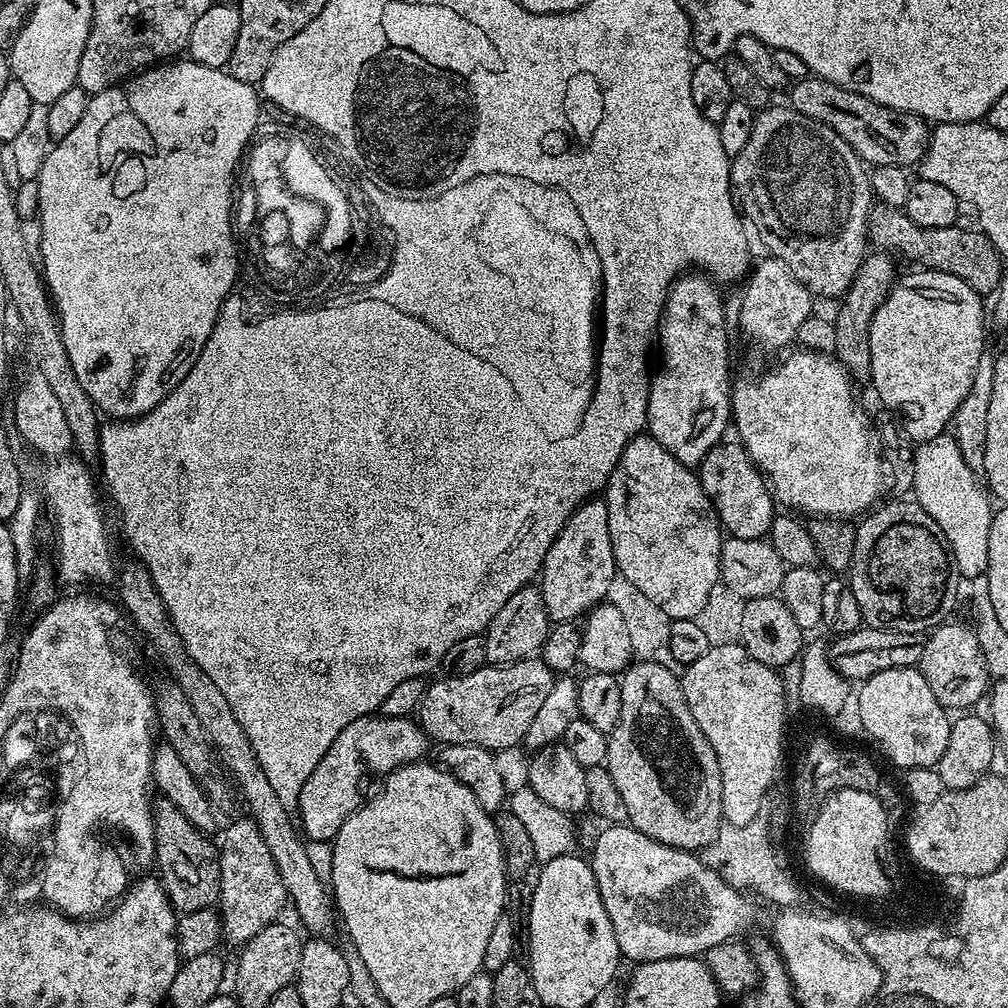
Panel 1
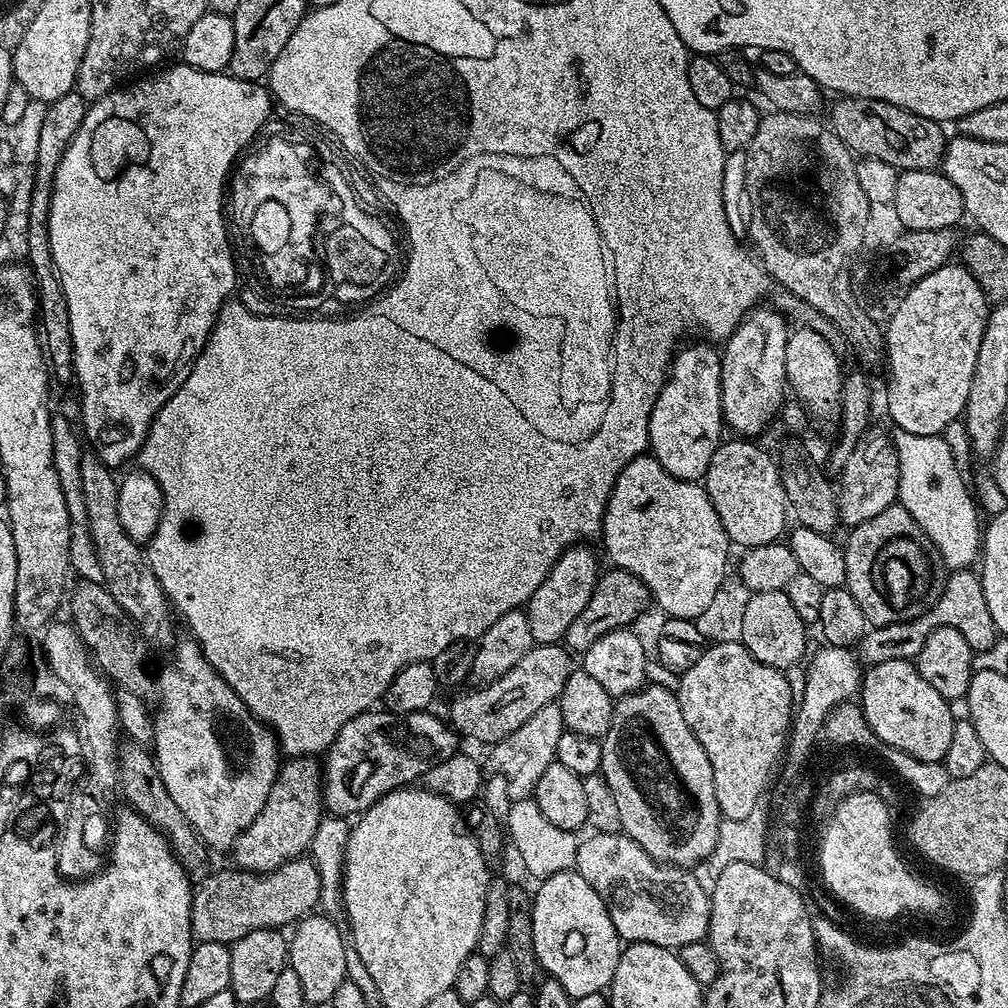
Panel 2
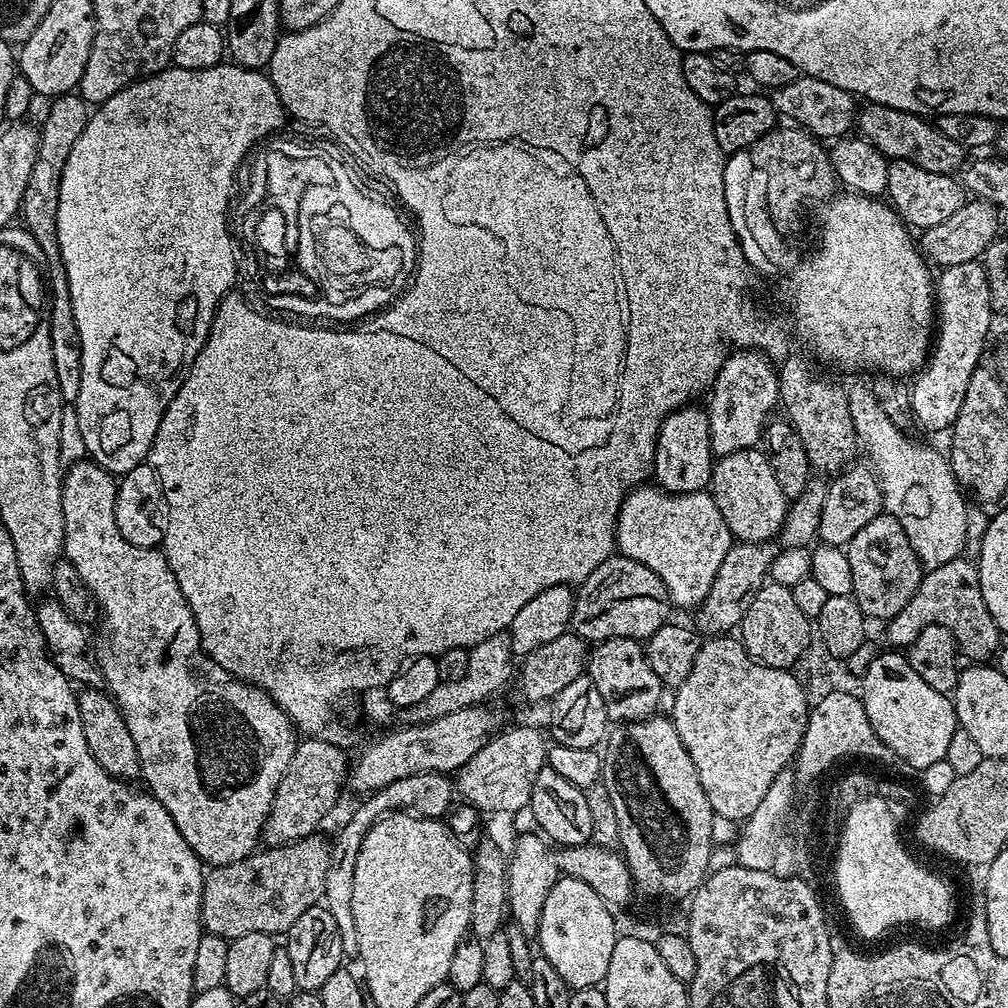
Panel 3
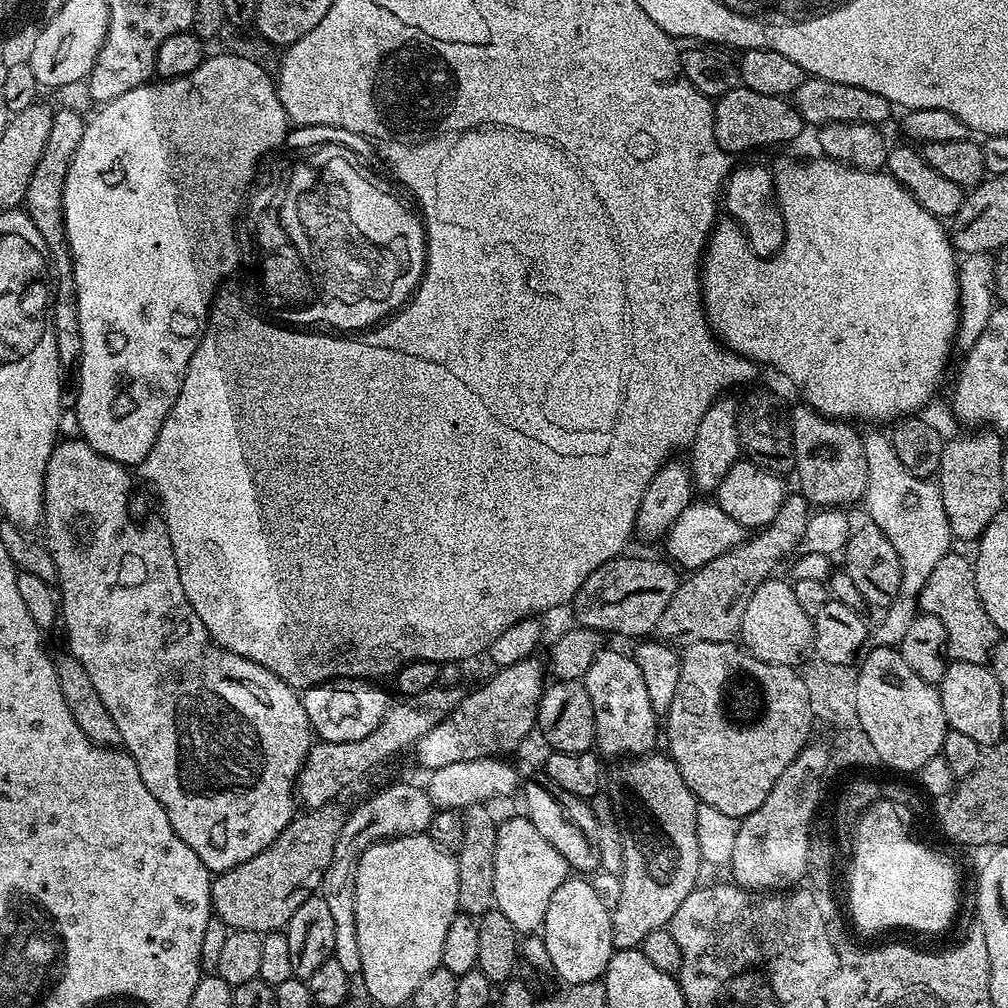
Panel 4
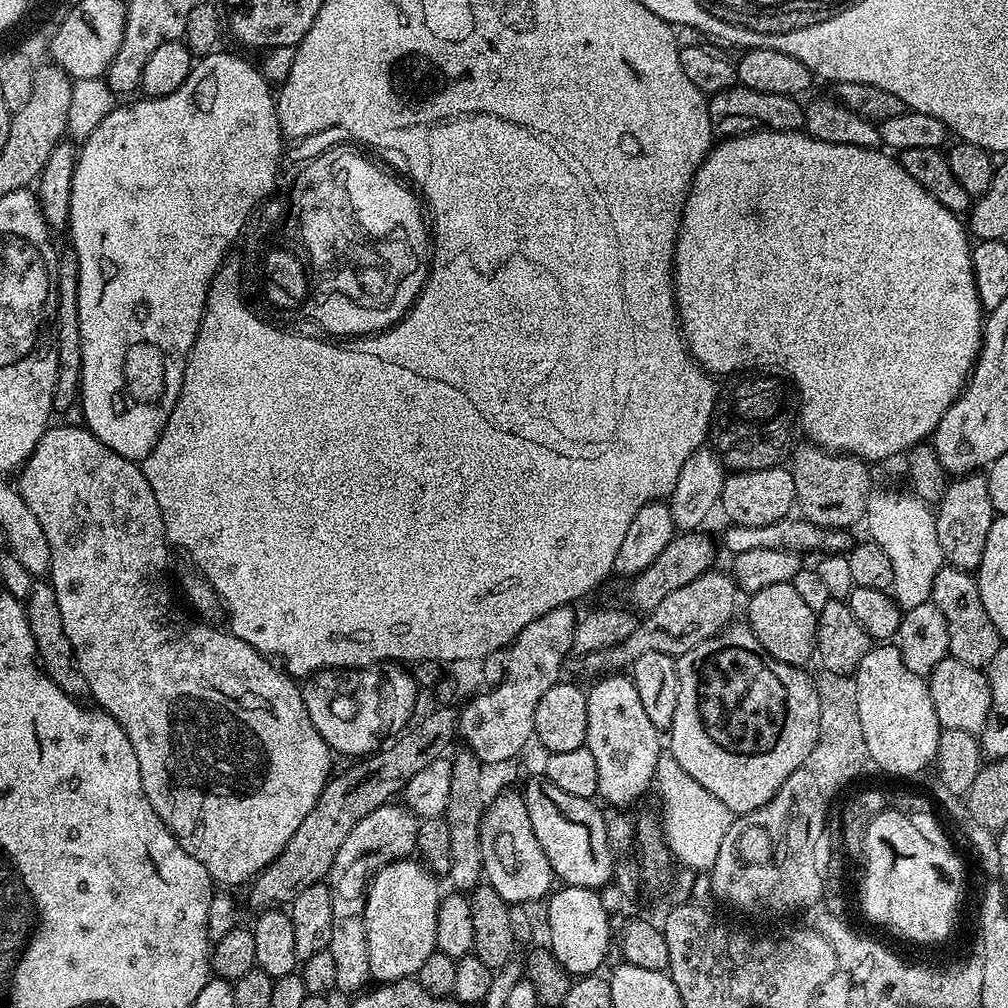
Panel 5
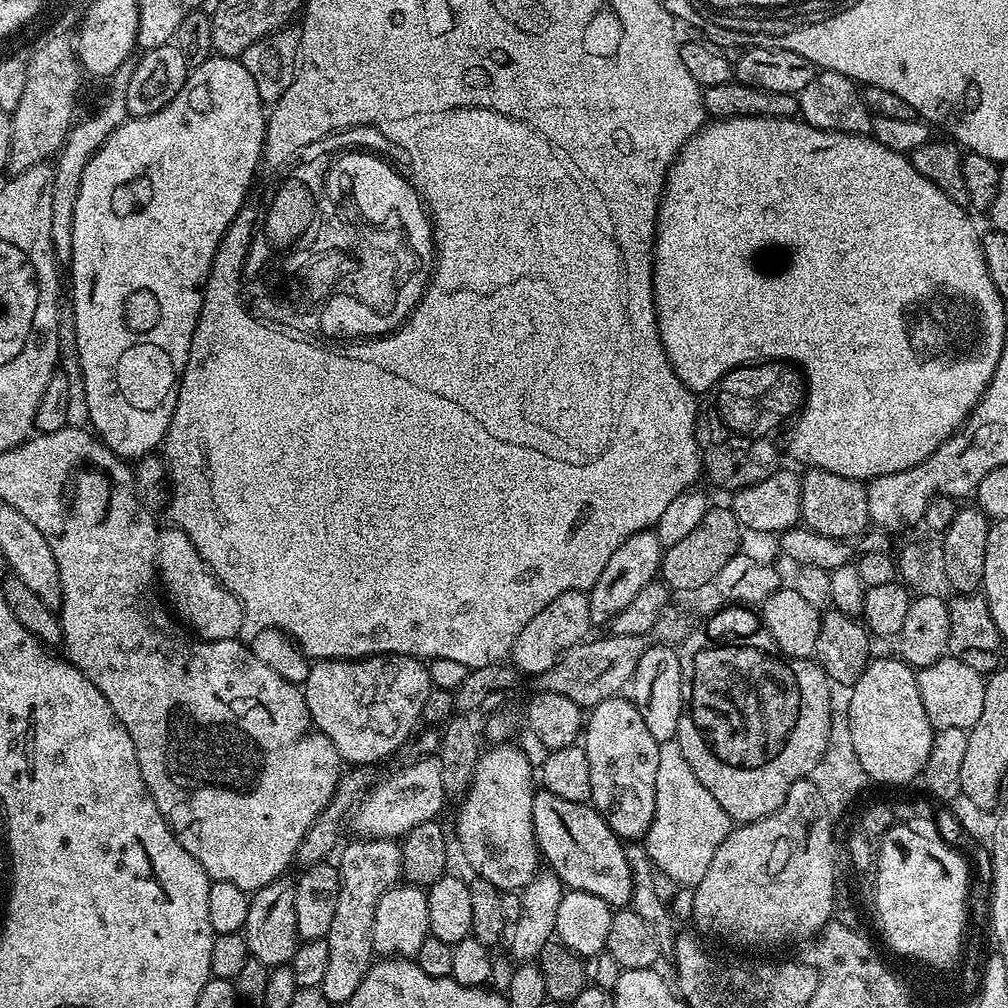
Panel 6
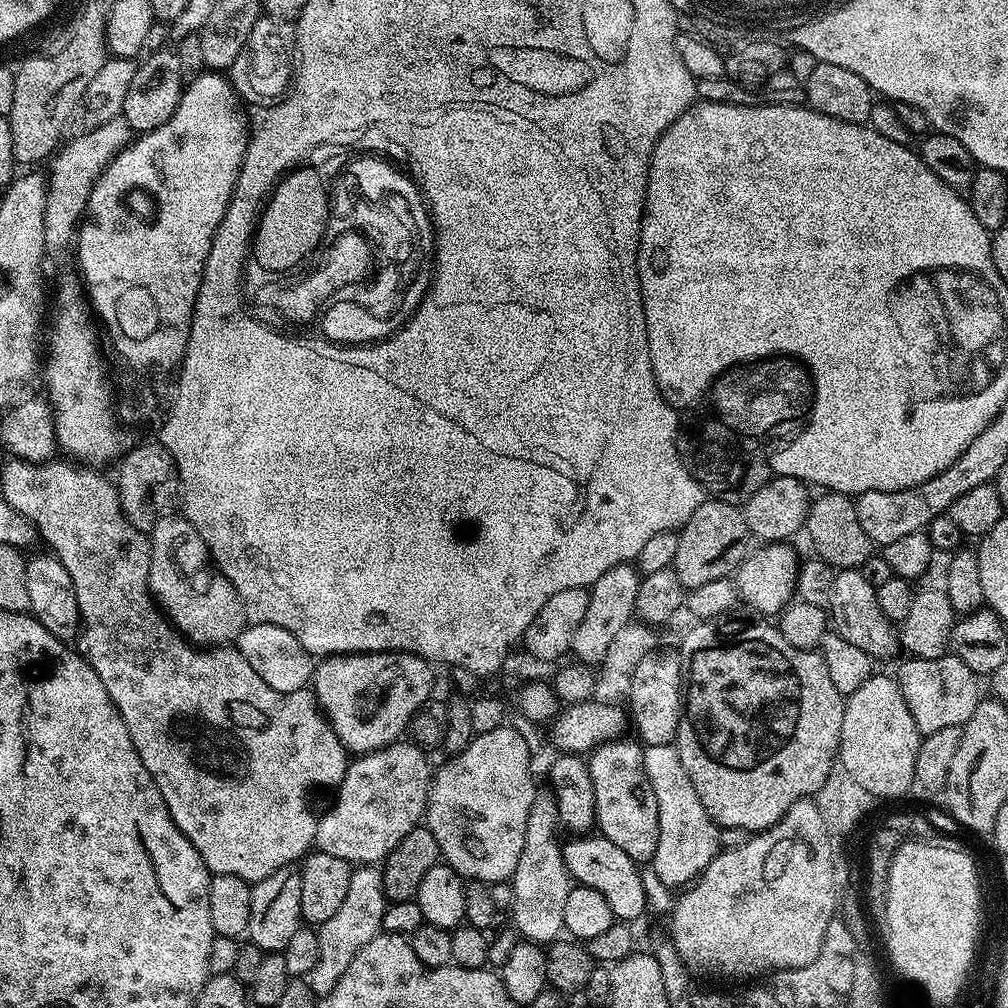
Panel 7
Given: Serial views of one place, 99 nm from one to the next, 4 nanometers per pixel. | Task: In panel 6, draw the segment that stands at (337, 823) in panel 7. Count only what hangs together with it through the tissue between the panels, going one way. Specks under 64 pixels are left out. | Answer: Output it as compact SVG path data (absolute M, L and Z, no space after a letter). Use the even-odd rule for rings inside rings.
M439 755L424 756L415 762L408 762L405 768L389 776L381 775L352 813L350 828L360 838L396 840L407 836L410 830L414 830L414 826L437 819L444 803L446 797L442 786L442 762Z

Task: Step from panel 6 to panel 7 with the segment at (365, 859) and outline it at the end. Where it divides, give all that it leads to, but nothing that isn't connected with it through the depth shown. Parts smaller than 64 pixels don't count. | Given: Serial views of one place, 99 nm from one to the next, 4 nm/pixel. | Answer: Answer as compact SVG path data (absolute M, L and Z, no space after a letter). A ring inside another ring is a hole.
M376 866L357 867L350 878L342 906L318 928L318 963L306 977L310 990L317 998L330 994L330 990L338 986L342 974L346 974L350 962L354 962L354 954L358 954L366 942L380 935L384 926L385 907L381 869Z

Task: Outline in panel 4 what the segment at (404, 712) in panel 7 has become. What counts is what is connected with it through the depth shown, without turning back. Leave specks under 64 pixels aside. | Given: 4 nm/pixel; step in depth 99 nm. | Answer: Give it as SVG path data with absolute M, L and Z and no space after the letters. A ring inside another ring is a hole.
M339 677L303 691L301 700L313 731L320 740L352 742L366 738L381 724L390 707L387 694L371 681L357 677Z

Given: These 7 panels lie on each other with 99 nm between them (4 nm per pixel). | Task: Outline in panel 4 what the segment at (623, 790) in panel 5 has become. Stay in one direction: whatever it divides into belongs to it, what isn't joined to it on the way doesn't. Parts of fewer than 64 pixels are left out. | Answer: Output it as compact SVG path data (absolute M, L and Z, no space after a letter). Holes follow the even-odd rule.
M602 651L598 658L594 658L594 666L586 670L582 683L594 706L595 747L601 757L631 758L651 753L655 749L652 747L656 744L658 713L654 710L642 670L635 658L629 653L627 656L624 652Z

